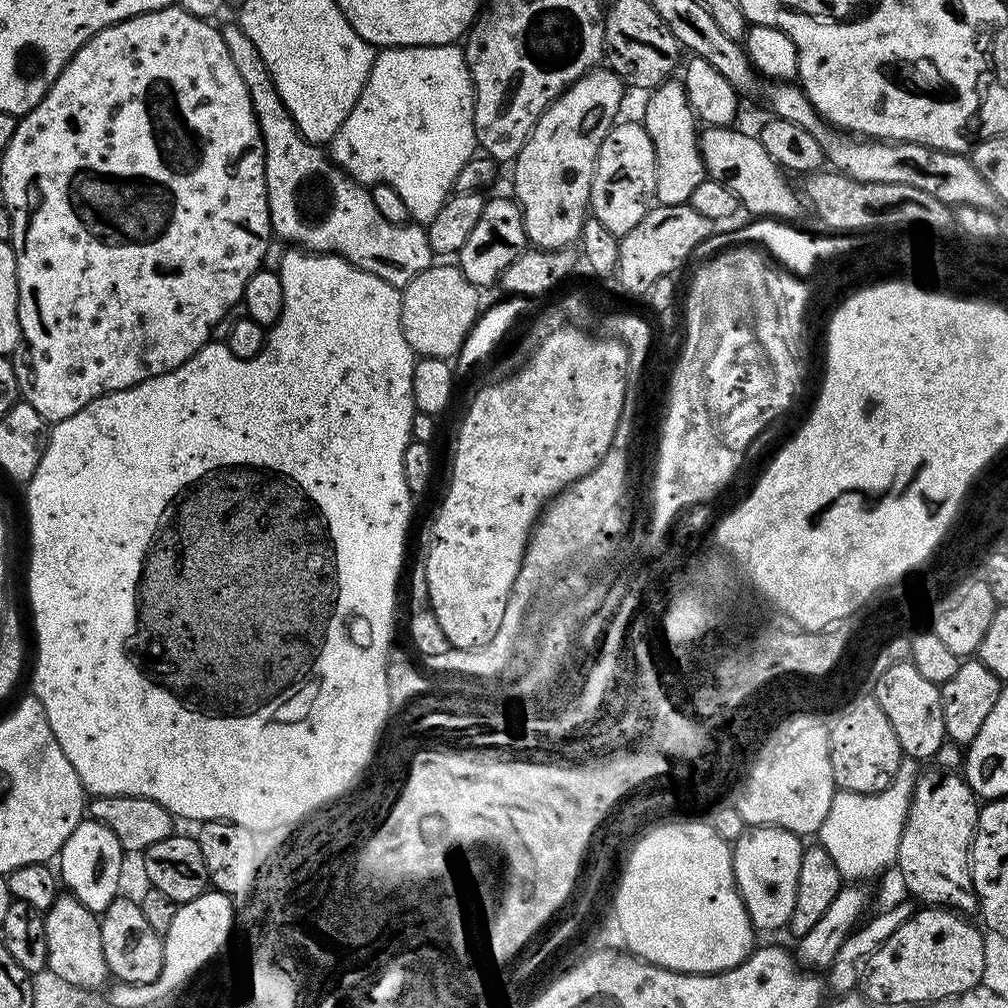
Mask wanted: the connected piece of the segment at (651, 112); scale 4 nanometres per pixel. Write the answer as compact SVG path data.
M669 78L651 89L642 121L650 142L654 142L654 190L656 204L678 206L687 204L698 182L706 179L704 159L700 153L700 132L696 115L692 113L686 90L679 79Z

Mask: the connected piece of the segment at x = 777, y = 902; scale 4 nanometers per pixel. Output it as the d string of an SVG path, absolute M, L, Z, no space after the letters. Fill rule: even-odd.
M752 826L736 839L731 850L736 889L744 899L753 929L783 929L794 914L794 898L798 898L798 866L804 853L801 837L781 828Z

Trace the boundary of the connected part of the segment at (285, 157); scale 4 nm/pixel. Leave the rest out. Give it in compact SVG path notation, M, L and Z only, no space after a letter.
M236 22L223 25L222 35L226 50L230 50L230 58L234 58L234 66L238 66L238 74L242 74L242 82L246 82L246 90L250 94L252 109L262 134L264 177L268 187L268 209L273 233L281 241L297 249L340 256L350 261L354 267L374 274L398 289L403 289L404 285L410 283L418 274L433 267L434 253L427 231L421 225L419 228L415 222L403 226L386 222L386 218L382 218L382 214L378 214L374 206L371 191L367 187L363 188L359 179L349 176L321 145L312 144L299 132L298 126L279 97L278 90L275 89L274 82L263 64L262 55L254 46L254 42L240 29L240 25Z

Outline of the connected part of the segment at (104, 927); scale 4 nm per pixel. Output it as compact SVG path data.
M125 898L112 900L108 909L100 916L100 929L106 966L119 983L150 983L158 978L164 968L163 939L147 924L139 903Z

